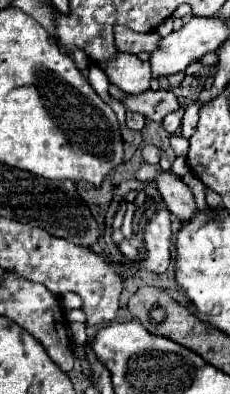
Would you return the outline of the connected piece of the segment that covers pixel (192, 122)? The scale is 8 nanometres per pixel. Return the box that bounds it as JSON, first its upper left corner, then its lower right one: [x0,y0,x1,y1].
[181,102,201,138]

